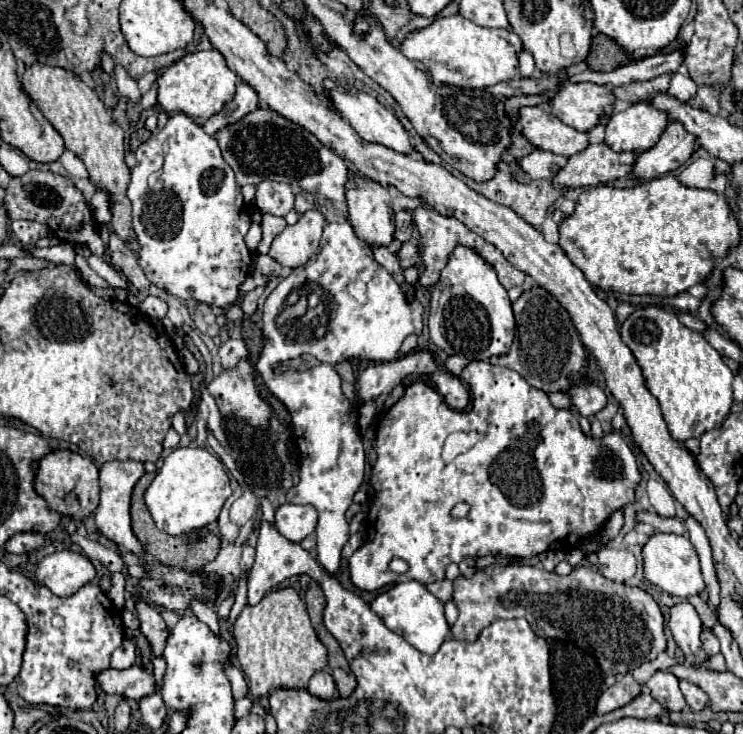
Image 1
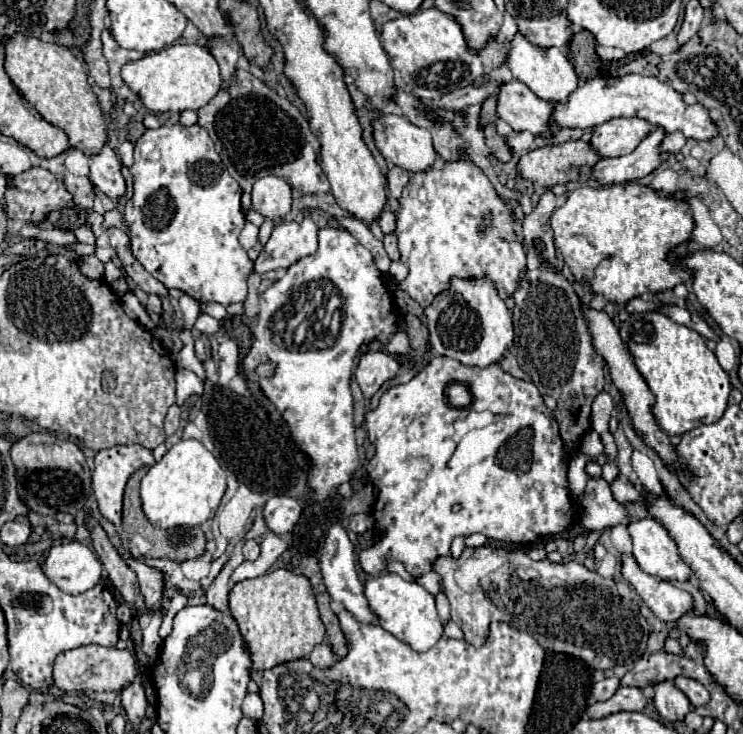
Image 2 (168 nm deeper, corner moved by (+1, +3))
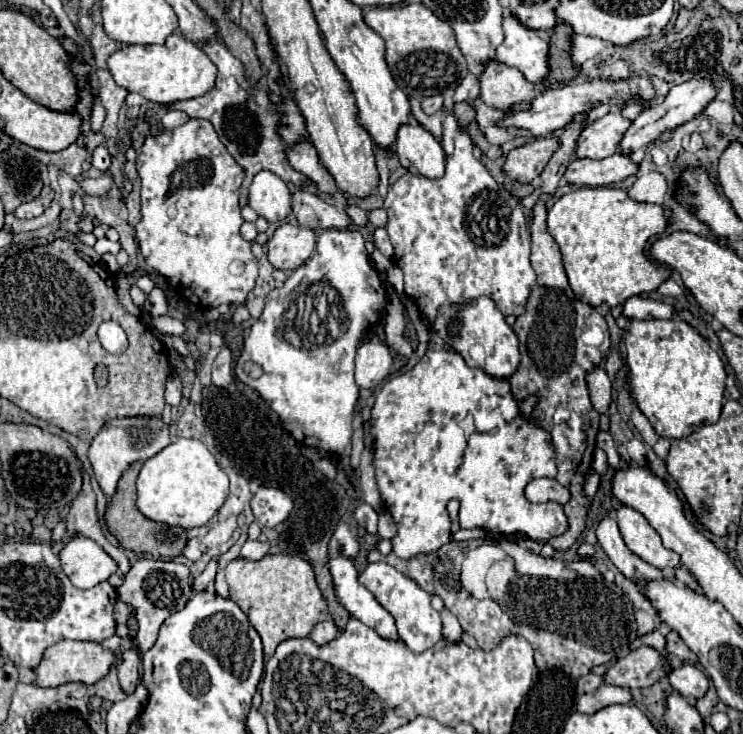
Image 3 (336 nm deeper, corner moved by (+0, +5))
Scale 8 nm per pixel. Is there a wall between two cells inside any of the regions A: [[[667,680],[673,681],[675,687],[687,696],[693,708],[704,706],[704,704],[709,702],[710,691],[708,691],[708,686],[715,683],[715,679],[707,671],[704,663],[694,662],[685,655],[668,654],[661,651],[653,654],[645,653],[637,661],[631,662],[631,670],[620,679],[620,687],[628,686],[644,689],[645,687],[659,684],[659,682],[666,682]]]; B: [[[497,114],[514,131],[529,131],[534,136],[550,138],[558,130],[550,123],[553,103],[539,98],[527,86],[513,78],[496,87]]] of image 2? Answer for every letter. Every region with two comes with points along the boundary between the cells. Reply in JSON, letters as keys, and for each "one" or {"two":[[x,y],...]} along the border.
{"A":{"two":[[673,680],[677,675],[685,675],[697,679],[707,686]]},"B":"one"}

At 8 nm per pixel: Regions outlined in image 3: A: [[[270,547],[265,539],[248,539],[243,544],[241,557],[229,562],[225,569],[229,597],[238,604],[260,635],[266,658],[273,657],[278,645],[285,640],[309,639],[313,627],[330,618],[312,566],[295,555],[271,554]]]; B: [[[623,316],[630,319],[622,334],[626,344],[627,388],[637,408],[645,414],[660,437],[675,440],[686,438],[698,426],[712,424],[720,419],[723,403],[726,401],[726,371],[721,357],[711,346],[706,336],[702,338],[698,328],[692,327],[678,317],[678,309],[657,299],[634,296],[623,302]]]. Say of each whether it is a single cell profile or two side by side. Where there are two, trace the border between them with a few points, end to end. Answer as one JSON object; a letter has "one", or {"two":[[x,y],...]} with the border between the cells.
{"A":{"two":[[269,553],[257,561],[250,561],[240,557]]},"B":{"two":[[676,316],[668,319],[654,317],[632,317],[630,319]]}}

